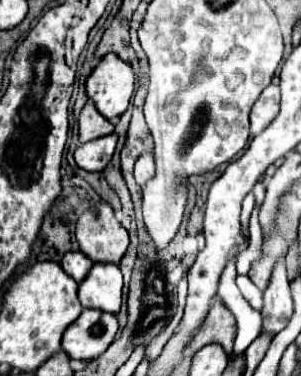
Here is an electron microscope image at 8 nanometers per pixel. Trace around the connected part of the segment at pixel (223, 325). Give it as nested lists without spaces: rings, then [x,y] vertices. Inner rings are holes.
[[[217,301],[211,309],[209,309],[209,315],[207,319],[203,321],[203,327],[201,331],[191,339],[191,343],[187,345],[189,349],[193,351],[199,351],[201,347],[205,345],[211,345],[211,343],[217,343],[225,349],[227,357],[229,353],[233,351],[233,339],[235,339],[235,333],[237,333],[237,323],[235,323],[235,317],[227,311],[227,307]]]

